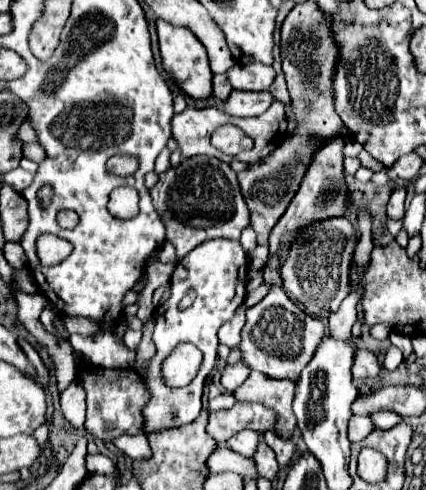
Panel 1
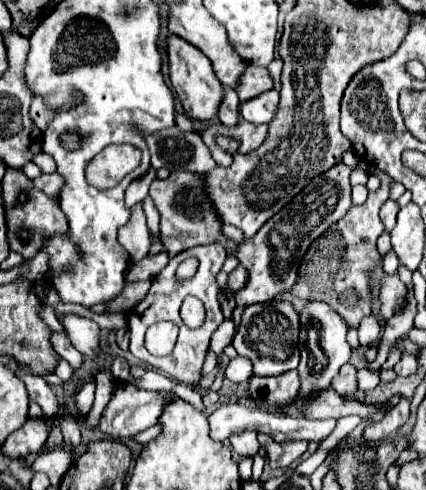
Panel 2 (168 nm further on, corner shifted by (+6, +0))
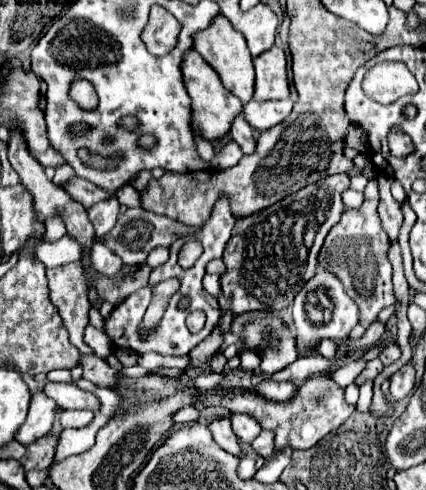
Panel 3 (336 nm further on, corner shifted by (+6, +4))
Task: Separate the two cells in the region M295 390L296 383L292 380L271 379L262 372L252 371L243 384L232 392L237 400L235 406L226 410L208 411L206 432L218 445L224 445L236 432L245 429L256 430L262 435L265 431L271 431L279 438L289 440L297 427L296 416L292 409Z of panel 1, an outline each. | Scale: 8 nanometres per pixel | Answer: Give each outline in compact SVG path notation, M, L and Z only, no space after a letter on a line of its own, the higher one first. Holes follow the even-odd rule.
M252 371L232 395L236 402L262 404L274 411L274 433L283 440L289 440L297 427L292 409L295 390L296 383L292 380L271 379L262 372Z
M236 402L234 405L226 410L208 411L206 432L218 445L224 445L240 430L256 430L262 435L265 431L274 432L276 413L270 408L257 403Z

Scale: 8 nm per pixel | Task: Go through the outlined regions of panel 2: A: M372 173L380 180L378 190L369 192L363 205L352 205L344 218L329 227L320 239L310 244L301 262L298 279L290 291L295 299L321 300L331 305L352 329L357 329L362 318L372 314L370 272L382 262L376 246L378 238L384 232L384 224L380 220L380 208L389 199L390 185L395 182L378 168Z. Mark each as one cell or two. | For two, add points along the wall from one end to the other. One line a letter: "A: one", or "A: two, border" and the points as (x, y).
A: one

